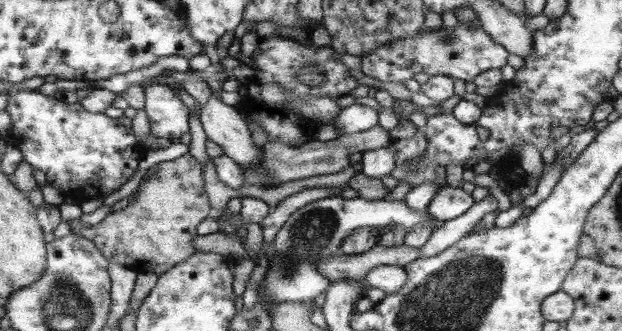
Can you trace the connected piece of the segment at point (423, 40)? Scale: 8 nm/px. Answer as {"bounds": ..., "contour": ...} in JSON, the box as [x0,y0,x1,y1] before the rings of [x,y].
{"bounds":[360,21,508,84],"contour":[[[458,21],[453,29],[441,24],[436,30],[428,30],[423,25],[418,34],[394,39],[394,42],[361,56],[360,68],[365,75],[381,82],[404,84],[414,79],[415,74],[426,73],[430,77],[443,75],[466,83],[488,69],[500,69],[507,65],[508,53],[483,28],[469,27],[467,23]]]}

